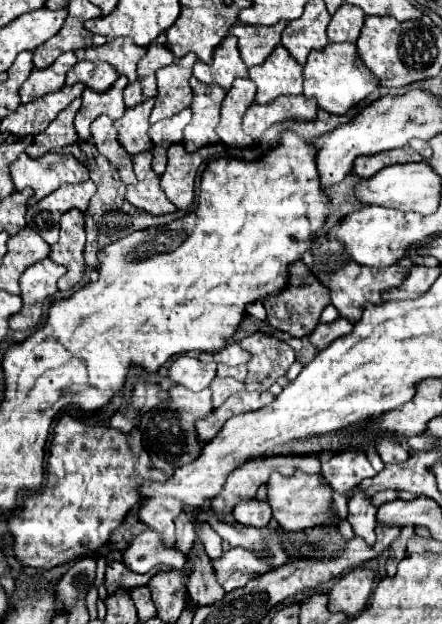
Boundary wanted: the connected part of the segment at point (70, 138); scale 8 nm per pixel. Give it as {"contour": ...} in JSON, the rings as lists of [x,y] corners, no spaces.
{"contour":[[[75,98],[65,110],[61,110],[61,114],[47,126],[45,132],[35,136],[33,144],[27,146],[25,152],[31,158],[39,158],[47,152],[59,152],[65,146],[77,144],[79,138],[77,138],[77,132],[73,128],[73,118],[75,118],[79,106],[81,106],[81,98]]]}

